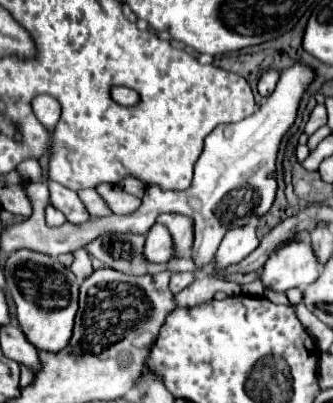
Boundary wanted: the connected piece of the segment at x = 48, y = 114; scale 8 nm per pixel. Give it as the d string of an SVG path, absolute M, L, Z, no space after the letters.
M39 95L35 101L33 101L33 111L37 115L37 119L43 123L43 127L51 133L59 121L59 105L53 97L49 95Z

